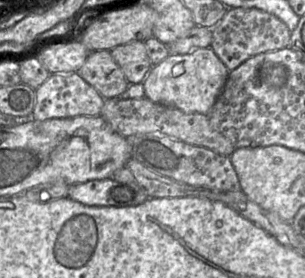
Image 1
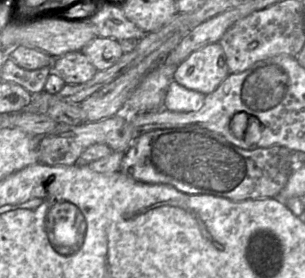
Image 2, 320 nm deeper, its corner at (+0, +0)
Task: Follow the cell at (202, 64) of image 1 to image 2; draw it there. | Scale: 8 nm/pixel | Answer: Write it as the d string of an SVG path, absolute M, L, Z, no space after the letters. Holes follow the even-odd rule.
M209 44L182 61L174 73L174 81L204 95L211 94L230 74L221 45Z

